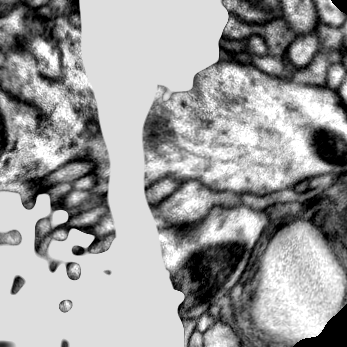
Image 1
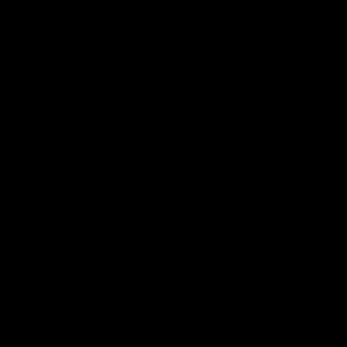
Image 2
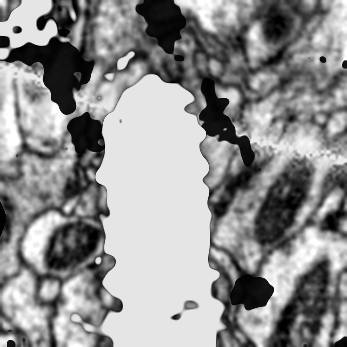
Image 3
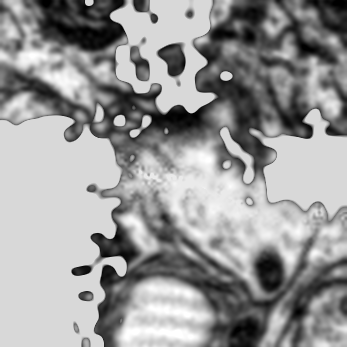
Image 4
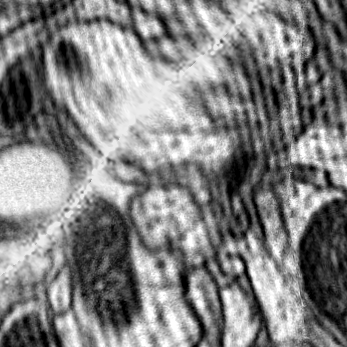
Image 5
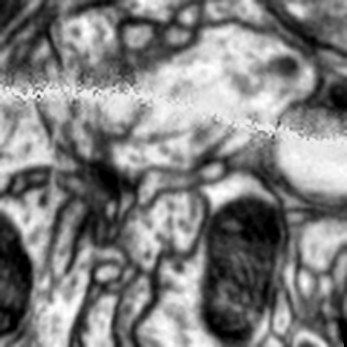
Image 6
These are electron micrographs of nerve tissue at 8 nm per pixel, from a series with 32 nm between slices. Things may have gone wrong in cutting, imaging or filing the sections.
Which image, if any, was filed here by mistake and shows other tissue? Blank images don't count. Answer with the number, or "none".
3

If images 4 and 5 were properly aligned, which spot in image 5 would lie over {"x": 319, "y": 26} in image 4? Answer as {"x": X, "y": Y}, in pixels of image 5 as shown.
{"x": 339, "y": 44}

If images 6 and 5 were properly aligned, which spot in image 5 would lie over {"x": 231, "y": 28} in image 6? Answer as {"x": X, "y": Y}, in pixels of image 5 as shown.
{"x": 107, "y": 27}

